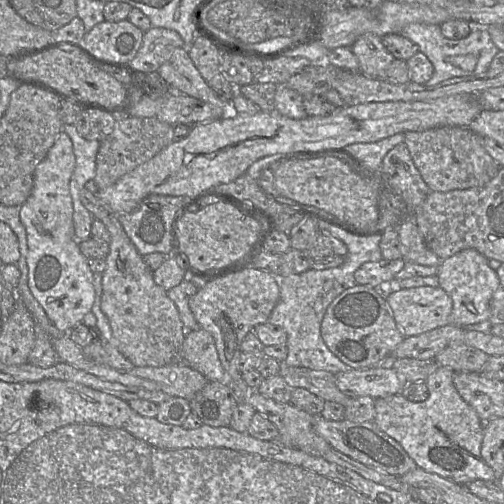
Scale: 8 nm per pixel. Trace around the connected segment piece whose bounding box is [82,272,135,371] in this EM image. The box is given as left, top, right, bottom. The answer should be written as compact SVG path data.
M97 272L93 276L95 299L91 309L97 319L96 326L100 330L100 335L82 349L89 359L101 362L118 371L128 371L135 366L115 346L109 321L101 310L102 274Z

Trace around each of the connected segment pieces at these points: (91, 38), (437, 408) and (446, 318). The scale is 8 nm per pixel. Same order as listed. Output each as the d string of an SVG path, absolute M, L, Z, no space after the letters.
M128 19L119 22L104 21L87 32L82 45L99 59L130 62L142 45L144 32Z
M439 366L428 376L429 396L421 402L410 401L401 393L376 398L373 421L404 448L419 468L427 472L463 485L477 479L496 481L493 469L481 455L485 422L457 392L453 374L451 368Z
M440 286L393 288L386 301L405 337L450 324L452 299Z

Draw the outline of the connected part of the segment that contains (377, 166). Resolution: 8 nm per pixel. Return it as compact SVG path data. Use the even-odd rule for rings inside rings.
M396 133L377 142L353 143L345 148L355 163L359 162L369 172L380 173L385 155L404 141L404 133Z

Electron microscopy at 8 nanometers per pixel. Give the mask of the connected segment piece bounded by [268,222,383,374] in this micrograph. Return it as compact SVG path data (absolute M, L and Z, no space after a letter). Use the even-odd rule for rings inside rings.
M329 222L319 223L319 226L320 230L329 231L346 244L348 251L344 263L334 268L323 270L311 268L300 274L279 277L280 298L268 321L283 328L287 334L288 355L283 364L337 374L353 368L343 363L325 344L321 336L321 322L329 304L340 293L357 284L354 277L355 271L366 262L377 262L383 259L380 250L383 232L360 235L350 233Z

